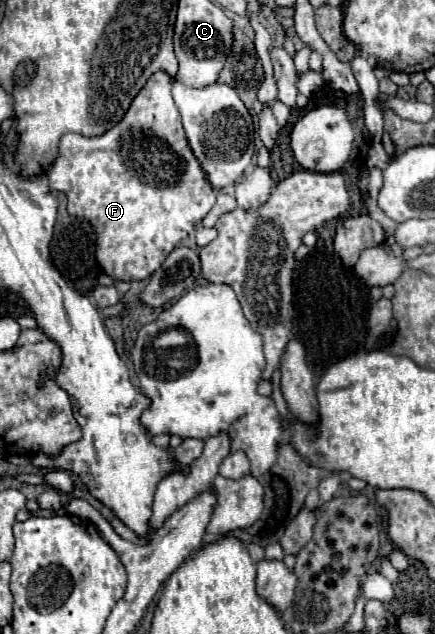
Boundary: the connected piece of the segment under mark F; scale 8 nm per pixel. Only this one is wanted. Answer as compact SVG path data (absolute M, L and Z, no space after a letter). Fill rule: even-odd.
M155 72L147 84L141 88L141 92L133 98L129 110L125 112L125 116L121 118L121 122L117 122L117 126L113 126L111 130L107 130L101 136L81 136L81 134L65 134L59 142L59 154L55 158L55 162L51 164L51 168L47 170L47 178L49 178L49 186L51 190L61 190L67 194L67 210L71 216L81 216L87 218L91 222L91 226L97 232L97 262L101 264L103 272L115 280L143 280L149 274L153 274L161 262L169 256L169 252L183 240L189 236L189 232L195 230L195 226L205 218L205 214L211 210L211 206L215 204L215 196L217 192L213 190L213 186L209 184L205 170L201 168L201 162L193 156L193 150L189 148L189 142L185 140L185 130L181 124L181 116L177 112L177 106L173 102L171 96L171 86L173 86L173 78L167 72Z

